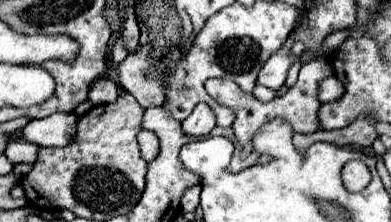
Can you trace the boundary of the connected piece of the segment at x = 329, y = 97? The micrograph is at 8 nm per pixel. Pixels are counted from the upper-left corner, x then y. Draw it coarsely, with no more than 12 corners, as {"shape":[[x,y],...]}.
{"shape":[[335,76],[320,81],[320,101],[336,101],[345,92]]}

